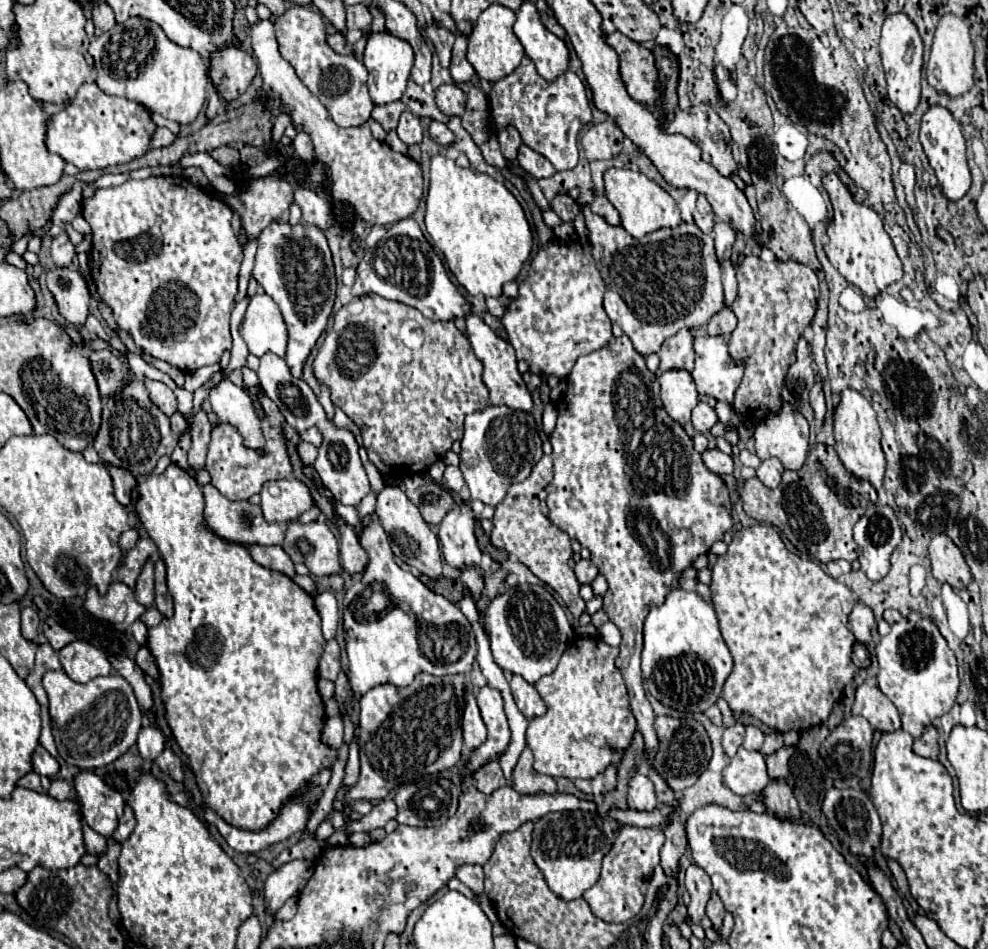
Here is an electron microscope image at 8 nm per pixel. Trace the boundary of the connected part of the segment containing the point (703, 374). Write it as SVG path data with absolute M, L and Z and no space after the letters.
M696 336L694 338L696 366L692 378L700 396L712 396L718 402L732 404L734 392L740 386L744 364L734 362L728 354L728 340L724 336Z

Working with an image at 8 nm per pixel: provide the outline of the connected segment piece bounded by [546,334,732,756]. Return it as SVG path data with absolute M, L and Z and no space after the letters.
M622 334L620 338L612 338L604 348L592 352L592 354L586 354L586 356L580 356L572 368L572 372L568 374L568 390L564 394L564 400L556 404L556 410L558 410L558 422L556 422L556 430L550 438L552 442L552 462L554 462L554 478L552 482L546 486L546 504L548 504L548 518L550 522L560 528L562 532L566 532L570 538L576 538L584 548L590 550L590 560L596 564L598 572L608 580L608 590L606 594L602 596L604 600L604 606L602 610L608 614L610 622L614 622L618 626L618 630L622 632L622 642L620 642L620 654L616 658L616 668L622 672L624 680L626 680L626 686L628 686L628 698L630 698L630 708L636 716L636 722L638 722L638 730L642 732L644 740L646 740L646 752L648 756L652 756L652 752L656 752L656 732L654 732L654 712L652 712L652 706L646 698L646 692L642 688L642 676L640 676L640 652L642 652L642 626L644 626L644 618L648 616L650 608L652 606L660 606L664 600L666 600L666 594L670 592L670 586L676 586L678 584L678 578L682 574L682 570L686 570L696 556L700 554L706 554L710 550L710 546L718 540L724 538L724 532L728 532L732 528L732 504L730 504L730 494L728 494L728 488L726 484L722 482L722 478L714 472L710 472L700 454L694 450L692 446L692 438L682 430L674 430L674 420L666 414L664 406L662 406L662 400L660 400L660 384L656 380L656 374L652 374L648 368L646 368L646 362L644 358L632 348L632 342L626 334Z

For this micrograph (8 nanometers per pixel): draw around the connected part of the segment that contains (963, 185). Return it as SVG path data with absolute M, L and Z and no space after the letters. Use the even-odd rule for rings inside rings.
M932 104L920 122L920 142L924 146L924 152L930 160L930 166L934 168L938 182L942 186L944 196L950 200L960 200L968 188L970 188L970 168L966 160L966 140L962 134L960 122L952 116L952 112L940 104Z

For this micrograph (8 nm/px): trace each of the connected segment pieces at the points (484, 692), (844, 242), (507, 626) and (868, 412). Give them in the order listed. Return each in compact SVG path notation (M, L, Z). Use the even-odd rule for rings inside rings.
M484 686L480 688L476 700L482 712L482 720L488 728L488 738L480 748L476 748L470 754L466 768L462 772L464 778L470 776L476 768L480 768L480 764L494 760L510 744L510 728L508 728L508 718L504 714L504 700L500 692L496 688Z
M828 174L824 178L824 188L834 206L834 218L828 224L828 244L824 246L826 256L850 284L862 290L864 296L876 298L884 288L898 282L904 274L892 240L886 234L878 214L872 208L858 204L836 174Z
M512 586L496 596L486 612L490 644L496 664L504 672L520 674L526 682L536 684L542 676L552 674L560 656L574 640L574 628L562 606L544 586Z
M844 390L838 408L834 410L834 438L836 438L836 452L850 474L860 480L868 480L876 490L882 486L884 480L884 466L886 458L880 448L880 428L876 422L876 412L872 404L856 390Z

